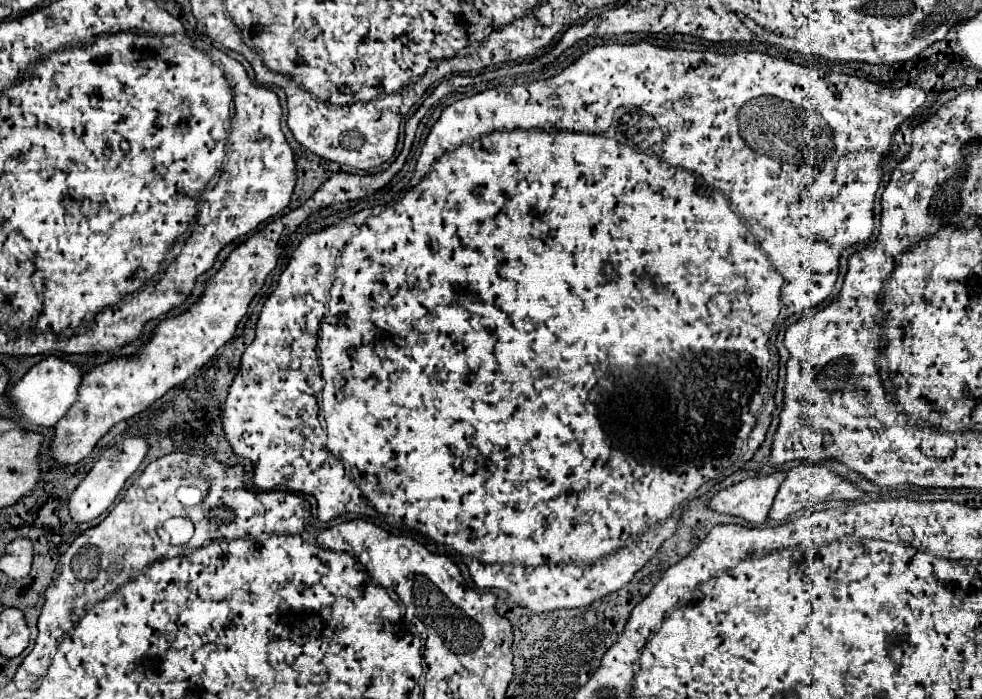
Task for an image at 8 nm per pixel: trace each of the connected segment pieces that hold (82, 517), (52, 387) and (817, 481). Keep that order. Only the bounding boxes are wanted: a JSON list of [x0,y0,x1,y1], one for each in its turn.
[[68,436,148,522],[8,356,84,426],[770,464,866,522]]

